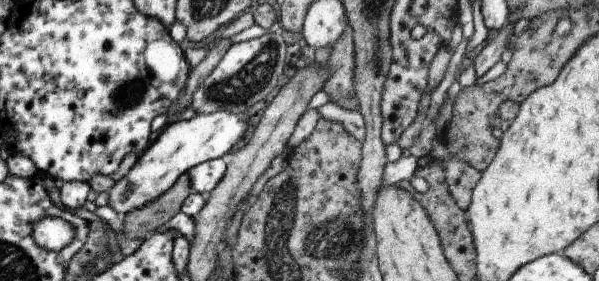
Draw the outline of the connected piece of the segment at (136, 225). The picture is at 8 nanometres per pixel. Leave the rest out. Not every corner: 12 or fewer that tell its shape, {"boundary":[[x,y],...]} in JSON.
{"boundary":[[188,173],[146,206],[127,212],[122,234],[145,238],[180,211]]}

